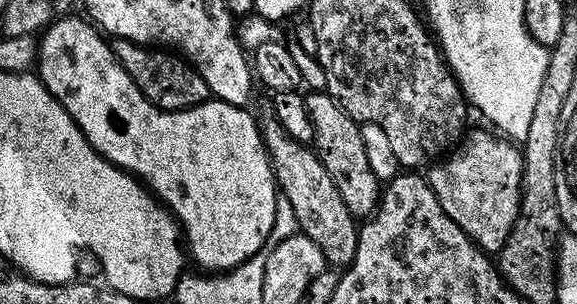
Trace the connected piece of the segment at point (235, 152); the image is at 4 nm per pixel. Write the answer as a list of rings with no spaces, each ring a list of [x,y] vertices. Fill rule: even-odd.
[[[64,16],[59,18],[57,21],[52,22],[46,30],[42,31],[37,42],[37,77],[40,82],[45,84],[45,88],[49,93],[61,103],[65,108],[65,112],[69,112],[69,116],[77,124],[77,128],[81,128],[85,140],[89,140],[89,144],[102,158],[109,160],[114,166],[119,166],[126,174],[132,174],[133,177],[139,179],[159,199],[160,203],[175,215],[175,220],[179,223],[182,233],[185,235],[190,257],[192,254],[195,257],[196,264],[204,266],[204,268],[199,268],[207,272],[228,271],[242,264],[243,261],[249,260],[259,250],[264,249],[268,245],[270,229],[273,228],[277,187],[275,174],[271,170],[271,160],[267,157],[267,149],[263,146],[260,123],[251,119],[250,109],[218,100],[208,100],[202,102],[200,106],[194,106],[188,110],[162,110],[157,108],[141,92],[141,88],[137,88],[137,84],[133,84],[129,72],[125,72],[125,68],[121,68],[117,56],[111,50],[111,42],[86,17],[75,17]]]

